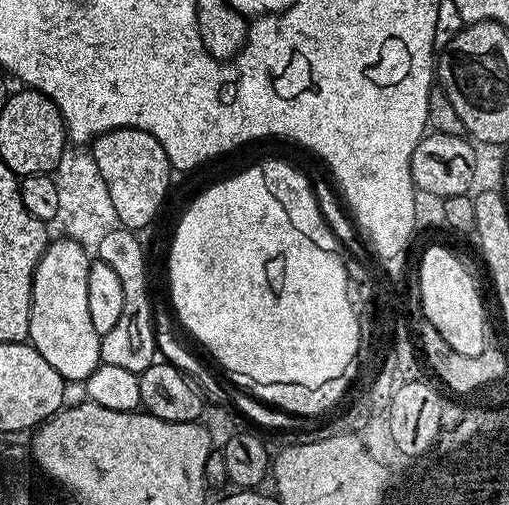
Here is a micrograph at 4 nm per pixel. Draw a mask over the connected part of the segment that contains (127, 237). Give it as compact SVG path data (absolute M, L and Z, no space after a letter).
M116 227L104 235L100 247L96 250L97 260L108 263L112 271L120 279L124 290L124 312L112 331L101 334L102 359L101 364L112 367L124 367L124 371L140 374L149 365L155 364L156 346L154 344L154 315L150 309L150 277L146 274L146 253L138 242L139 234L135 230Z

